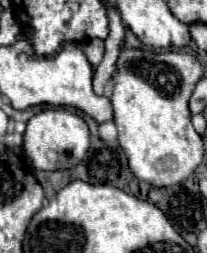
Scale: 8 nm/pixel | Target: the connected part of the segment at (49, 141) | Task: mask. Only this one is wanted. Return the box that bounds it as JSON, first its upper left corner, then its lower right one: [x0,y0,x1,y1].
[24,109,90,171]

